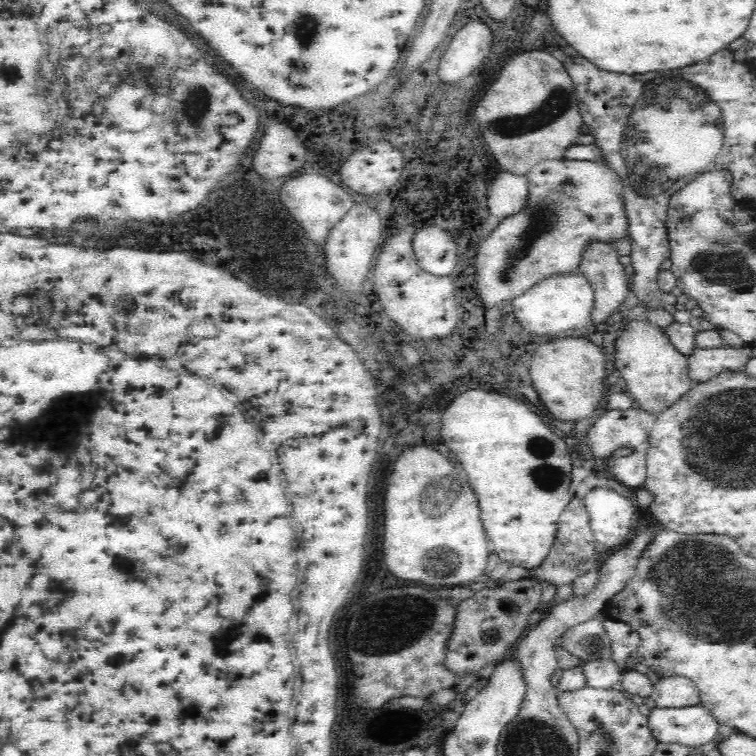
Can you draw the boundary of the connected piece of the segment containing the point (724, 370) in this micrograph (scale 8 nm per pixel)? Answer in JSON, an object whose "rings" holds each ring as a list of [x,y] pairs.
{"rings":[[[730,346],[718,350],[695,348],[687,358],[688,377],[692,383],[702,383],[713,376],[728,374],[730,370],[738,369],[748,357],[754,356],[753,352],[751,346],[740,351]]]}

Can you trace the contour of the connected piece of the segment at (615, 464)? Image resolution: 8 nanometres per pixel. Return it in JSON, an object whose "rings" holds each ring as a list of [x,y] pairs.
{"rings":[[[639,447],[628,456],[612,457],[608,459],[608,466],[614,478],[631,491],[640,489],[647,477],[647,450]]]}

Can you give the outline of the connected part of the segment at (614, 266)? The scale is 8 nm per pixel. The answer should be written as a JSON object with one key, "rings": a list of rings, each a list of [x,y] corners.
{"rings":[[[591,237],[586,240],[580,258],[578,268],[589,277],[589,281],[593,284],[596,294],[596,304],[592,312],[591,318],[596,323],[609,318],[615,311],[618,310],[622,302],[625,301],[627,292],[629,291],[629,279],[624,273],[624,267],[618,257],[618,252],[610,240],[600,240],[597,237]]]}

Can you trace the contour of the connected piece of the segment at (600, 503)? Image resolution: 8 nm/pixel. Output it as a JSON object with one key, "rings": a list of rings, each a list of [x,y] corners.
{"rings":[[[596,487],[585,496],[585,501],[591,529],[603,548],[614,548],[629,541],[638,513],[635,499],[610,488]]]}

